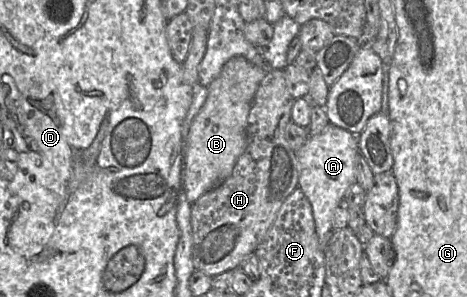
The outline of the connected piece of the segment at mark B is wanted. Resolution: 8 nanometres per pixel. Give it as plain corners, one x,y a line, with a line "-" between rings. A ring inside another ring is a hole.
235,56
208,86
208,96
192,120
188,141
183,145
182,187
190,203
221,185
232,173
247,145
247,120
255,93
269,69

